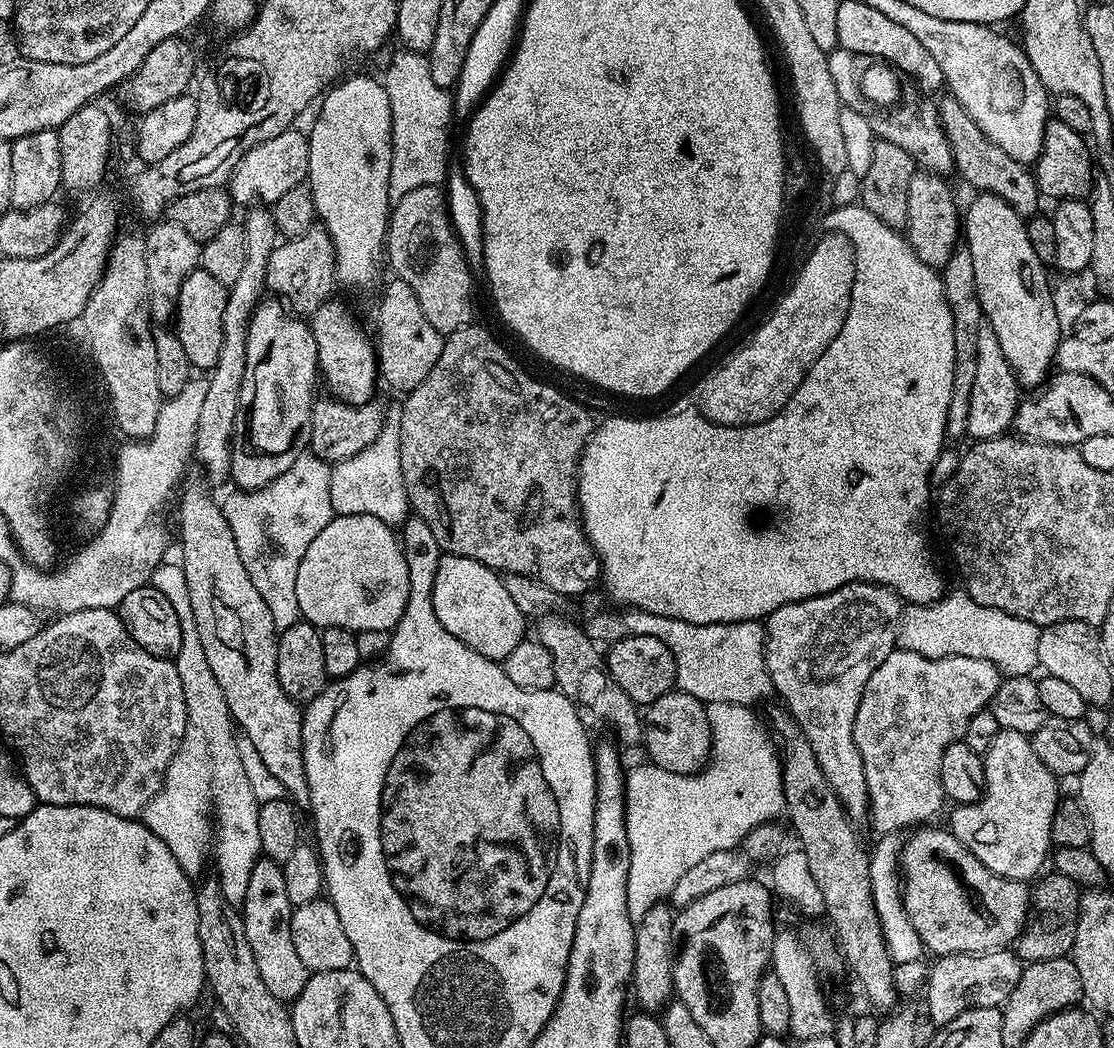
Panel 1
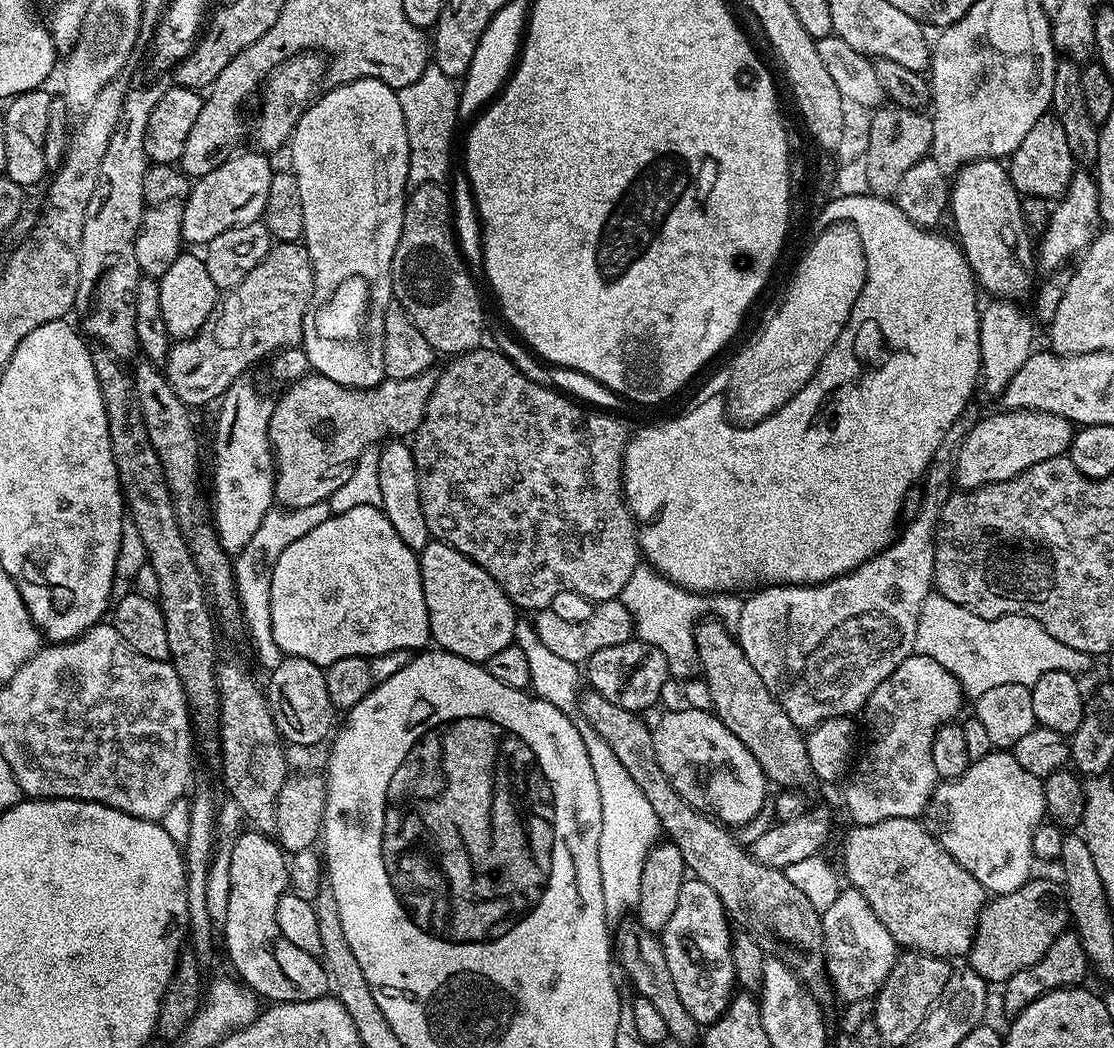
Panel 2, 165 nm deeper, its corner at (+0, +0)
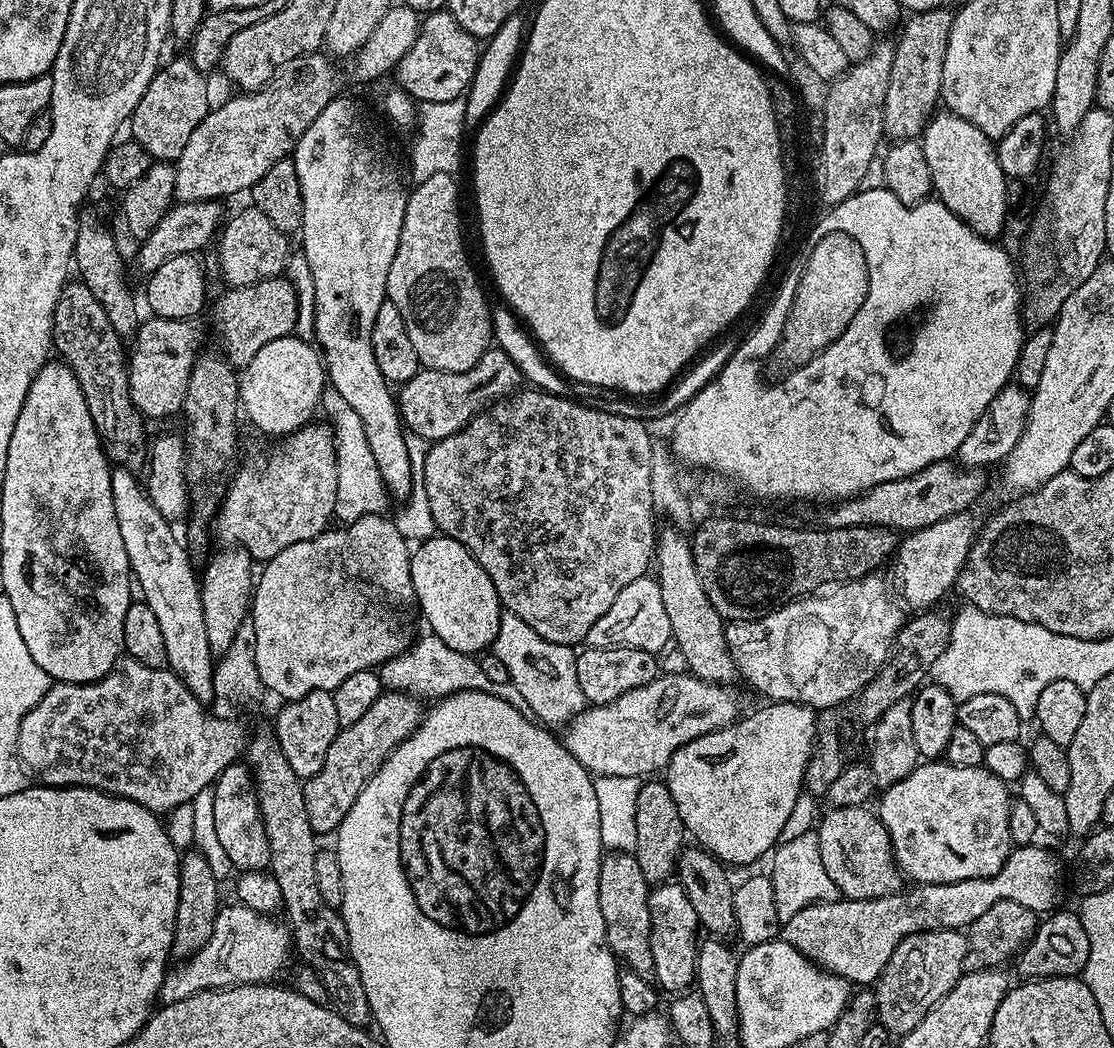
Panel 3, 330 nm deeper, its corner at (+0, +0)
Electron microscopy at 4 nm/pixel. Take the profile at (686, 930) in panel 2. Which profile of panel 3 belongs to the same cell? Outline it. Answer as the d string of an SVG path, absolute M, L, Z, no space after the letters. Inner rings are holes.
M679 882L655 885L648 893L648 905L655 983L663 991L665 988L668 994L679 994L691 989L696 978L696 949L702 929L698 914L694 914L694 906L690 906L690 898L686 898L686 890Z

